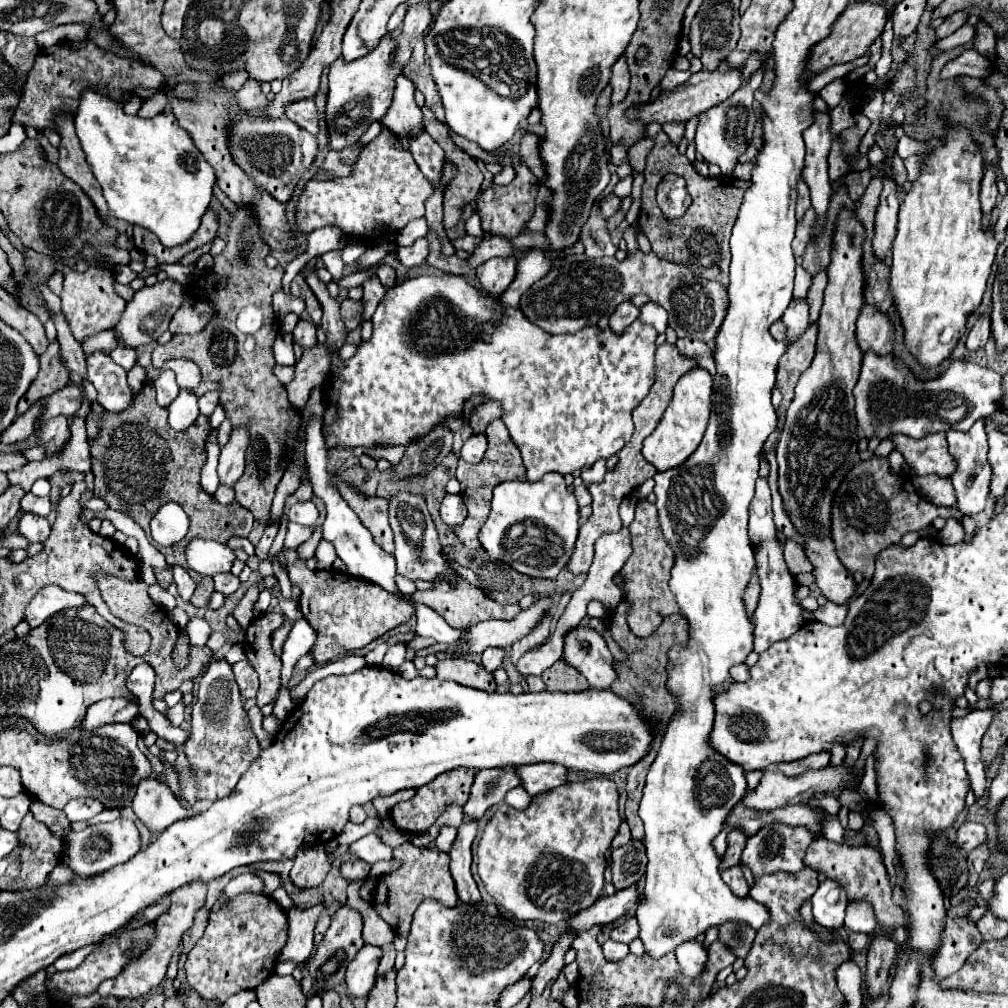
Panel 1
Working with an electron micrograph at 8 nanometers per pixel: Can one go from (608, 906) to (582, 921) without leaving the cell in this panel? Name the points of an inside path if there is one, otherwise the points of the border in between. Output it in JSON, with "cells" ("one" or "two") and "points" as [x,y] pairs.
{"cells":"one","points":[[595,911]]}

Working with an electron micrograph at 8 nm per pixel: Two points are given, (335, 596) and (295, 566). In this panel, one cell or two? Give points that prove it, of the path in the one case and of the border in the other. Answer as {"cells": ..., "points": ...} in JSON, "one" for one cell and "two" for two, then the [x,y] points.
{"cells":"one","points":[[315,581]]}

